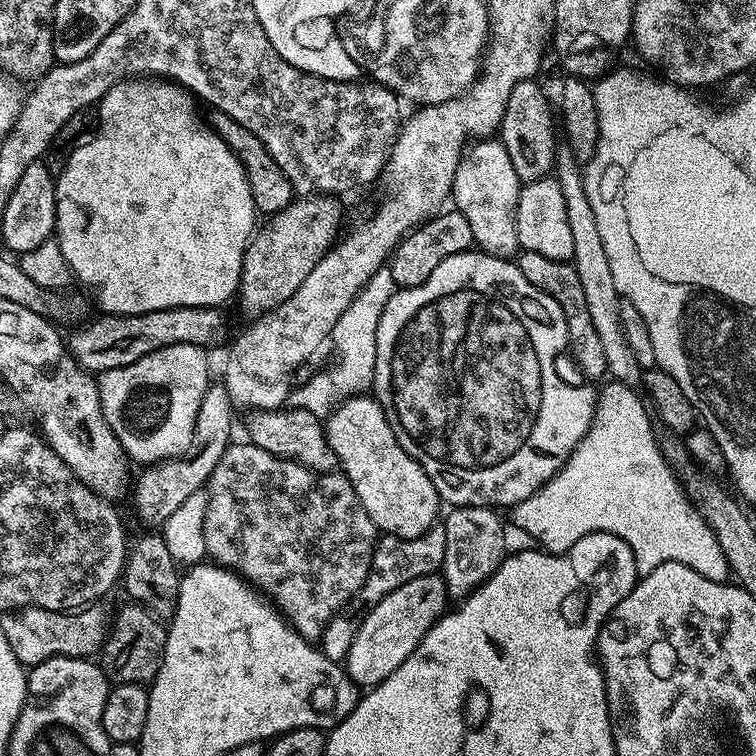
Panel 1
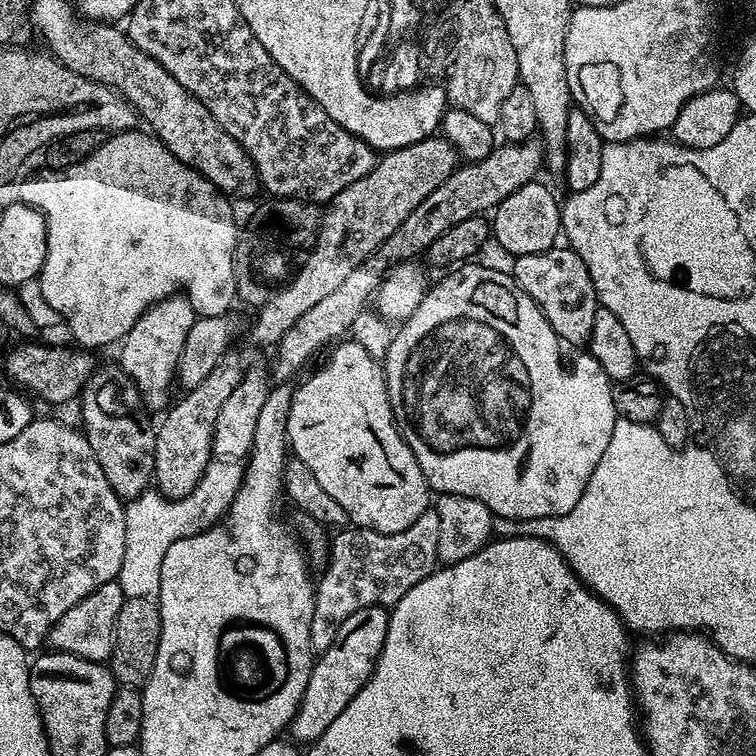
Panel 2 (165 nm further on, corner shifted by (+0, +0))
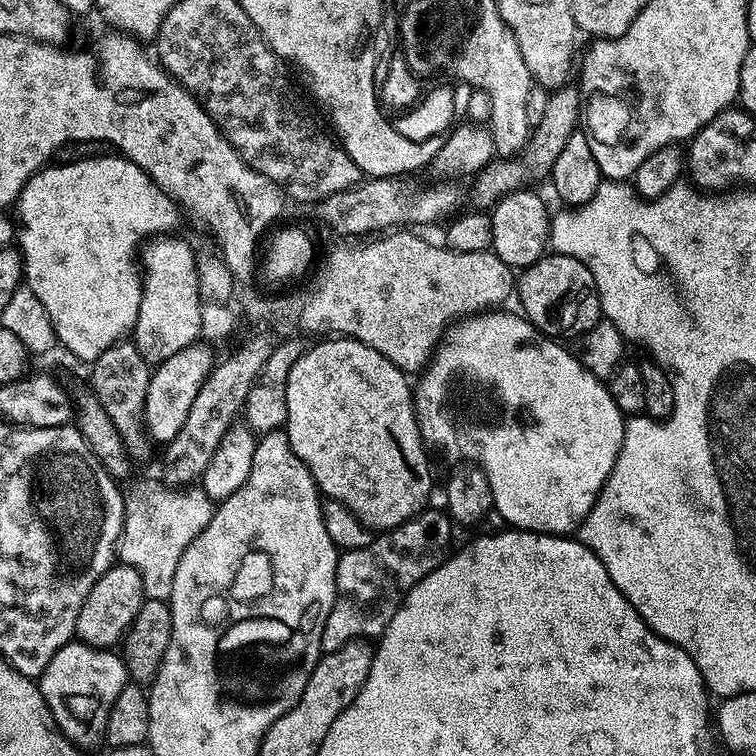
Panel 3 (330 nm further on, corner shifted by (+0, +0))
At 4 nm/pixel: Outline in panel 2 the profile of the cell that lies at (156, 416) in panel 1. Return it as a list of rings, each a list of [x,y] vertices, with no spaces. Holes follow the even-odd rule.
[[[183,294],[167,296],[162,302],[153,304],[152,307],[144,311],[138,318],[138,322],[134,322],[134,326],[124,335],[124,339],[119,345],[119,348],[121,347],[120,360],[118,359],[119,367],[123,368],[124,373],[136,384],[141,399],[149,409],[155,410],[160,407],[163,409],[169,403],[168,391],[171,390],[172,384],[174,388],[176,367],[182,358],[182,348],[186,346],[186,336],[190,334],[190,326],[194,326],[197,319],[198,314],[192,308],[192,303],[188,301],[187,296]]]

